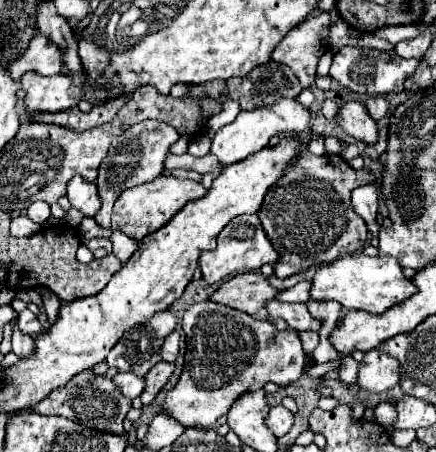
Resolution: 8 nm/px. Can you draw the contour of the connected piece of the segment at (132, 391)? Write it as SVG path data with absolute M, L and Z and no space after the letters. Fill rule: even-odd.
M117 373L111 381L121 389L123 397L127 397L127 399L135 399L143 391L143 379L135 377L131 373Z

